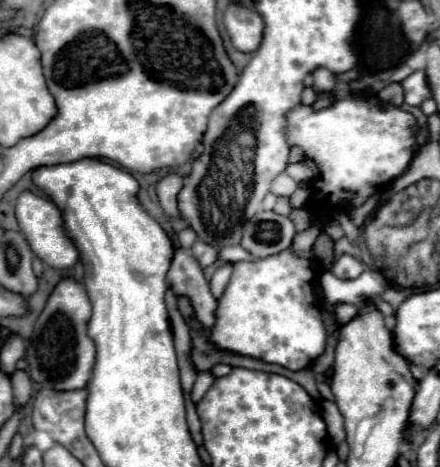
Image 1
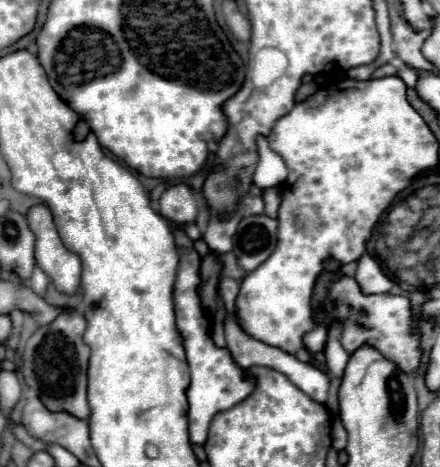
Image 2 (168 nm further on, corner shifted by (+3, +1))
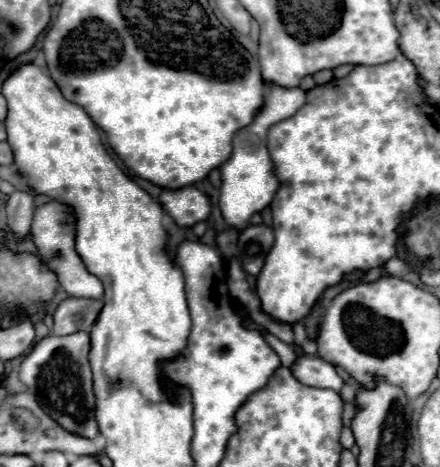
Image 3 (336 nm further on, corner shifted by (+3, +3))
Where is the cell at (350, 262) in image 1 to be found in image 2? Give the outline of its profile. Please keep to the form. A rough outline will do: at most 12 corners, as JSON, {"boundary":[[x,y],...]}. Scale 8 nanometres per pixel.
{"boundary":[[330,287],[348,353],[370,343],[402,371],[420,363],[410,301]]}

